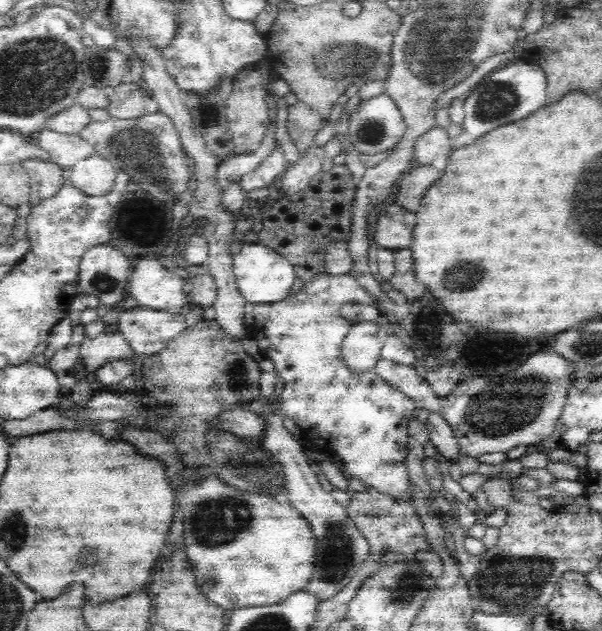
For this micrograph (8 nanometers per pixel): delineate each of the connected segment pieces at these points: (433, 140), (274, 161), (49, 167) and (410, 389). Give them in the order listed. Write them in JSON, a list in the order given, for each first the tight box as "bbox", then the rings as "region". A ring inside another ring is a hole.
[{"bbox":[413,126,452,165],"region":[[[436,126],[418,138],[413,150],[414,162],[416,165],[431,165],[438,154],[450,155],[452,150],[452,139],[446,128]]]},{"bbox":[240,145,287,193],"region":[[[275,145],[272,154],[266,156],[255,170],[241,176],[240,185],[242,185],[242,189],[246,193],[252,192],[256,188],[270,187],[274,189],[287,165],[282,147]]]},{"bbox":[21,159,67,206],"region":[[[28,159],[21,162],[29,174],[31,188],[28,204],[38,206],[42,200],[48,200],[62,188],[67,180],[67,171],[52,161]]]},{"bbox":[375,358,441,414],"region":[[[381,358],[376,364],[375,373],[388,382],[389,386],[400,390],[415,401],[416,408],[441,414],[441,398],[436,396],[422,376],[418,376],[414,367]]]}]

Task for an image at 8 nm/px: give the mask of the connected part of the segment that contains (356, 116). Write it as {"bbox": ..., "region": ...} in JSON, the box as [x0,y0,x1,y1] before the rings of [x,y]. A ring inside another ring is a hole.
{"bbox":[345,87,405,159],"region":[[[384,87],[378,96],[362,101],[355,112],[349,116],[348,121],[345,132],[350,142],[354,144],[354,148],[362,156],[366,155],[367,159],[372,154],[382,154],[382,152],[393,150],[405,134],[405,120],[402,118],[402,113]]]}

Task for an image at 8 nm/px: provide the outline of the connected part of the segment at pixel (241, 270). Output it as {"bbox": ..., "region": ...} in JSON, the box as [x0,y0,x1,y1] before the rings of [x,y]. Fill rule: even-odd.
{"bbox":[233,242,297,305],"region":[[[260,242],[244,246],[240,252],[233,255],[233,274],[235,275],[237,288],[245,302],[254,305],[285,300],[297,278],[294,266],[282,254],[270,250],[270,247],[266,247]]]}

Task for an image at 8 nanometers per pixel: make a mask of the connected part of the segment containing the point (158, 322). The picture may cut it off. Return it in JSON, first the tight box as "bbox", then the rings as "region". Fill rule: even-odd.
{"bbox":[119,307,203,359],"region":[[[143,307],[119,313],[119,331],[134,354],[142,359],[160,352],[166,343],[178,336],[182,330],[203,320],[199,310],[188,317]]]}

